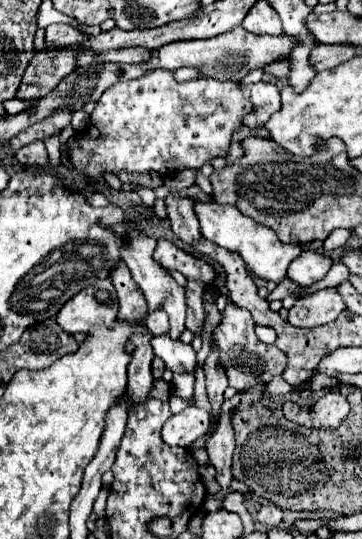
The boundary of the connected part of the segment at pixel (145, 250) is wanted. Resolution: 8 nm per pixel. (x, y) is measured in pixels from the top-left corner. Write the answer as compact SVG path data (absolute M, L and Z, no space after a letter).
M130 232L130 248L122 252L122 260L124 264L130 268L130 274L134 278L134 282L140 286L140 290L144 292L148 304L160 304L162 310L170 316L170 338L178 340L180 334L186 330L184 320L186 320L186 298L184 298L184 288L176 284L174 278L170 278L168 270L162 270L154 258L152 252L156 248L156 238L150 238L146 234L136 234Z

